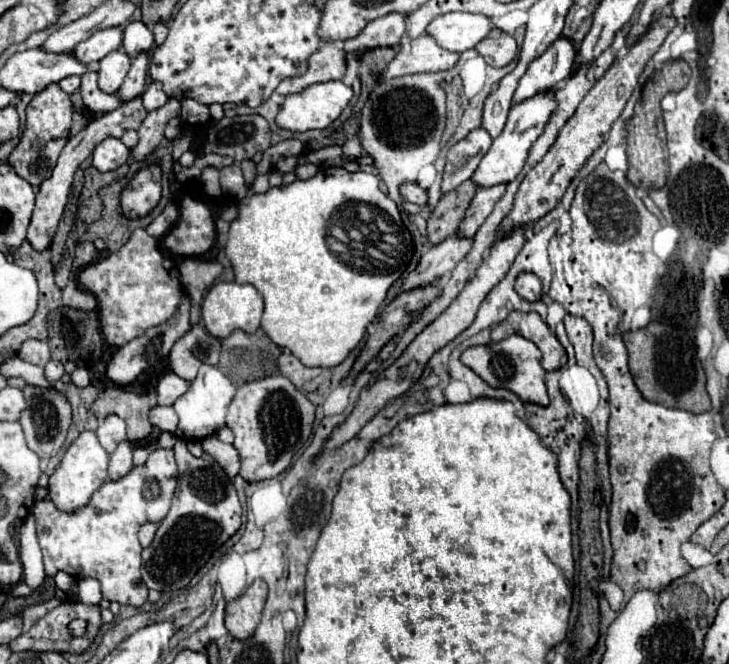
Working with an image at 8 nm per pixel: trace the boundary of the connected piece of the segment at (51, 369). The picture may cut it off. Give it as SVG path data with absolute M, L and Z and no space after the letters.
M49 360L47 366L45 366L45 376L47 376L49 382L59 380L63 376L63 372L65 372L65 364L59 362L59 360Z

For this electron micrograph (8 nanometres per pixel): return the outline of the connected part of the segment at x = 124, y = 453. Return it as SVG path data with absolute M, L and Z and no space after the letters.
M123 440L115 452L111 454L111 460L109 460L109 478L115 480L115 478L121 478L123 474L127 474L127 470L131 470L133 466L133 458L131 458L131 442L129 440Z

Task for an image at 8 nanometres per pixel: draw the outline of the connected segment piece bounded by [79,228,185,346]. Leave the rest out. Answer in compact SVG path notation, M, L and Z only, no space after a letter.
M135 228L127 244L117 252L87 266L81 272L79 282L85 290L91 290L91 294L97 296L101 332L111 346L125 346L133 338L143 336L147 328L167 322L185 294L177 266L157 250L157 240L143 228Z

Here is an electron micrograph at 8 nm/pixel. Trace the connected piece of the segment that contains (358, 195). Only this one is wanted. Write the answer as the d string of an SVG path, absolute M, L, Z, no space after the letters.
M327 166L327 168L319 168L313 178L295 180L295 182L291 182L287 186L273 186L265 194L251 194L251 196L245 196L243 200L239 200L237 202L237 218L231 222L231 228L229 228L229 240L227 240L225 246L225 254L229 258L231 266L233 266L235 282L239 282L239 284L253 284L257 288L257 292L263 296L265 312L263 312L261 328L265 330L265 334L277 346L291 350L305 366L329 368L329 366L341 364L347 358L347 354L361 342L361 338L365 334L365 328L377 316L379 304L385 300L389 286L407 268L409 258L413 254L413 244L411 244L409 230L401 222L397 204L387 194L383 194L379 190L379 178L375 174L363 172L363 170L347 172L341 166Z

